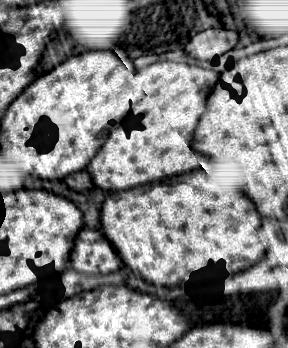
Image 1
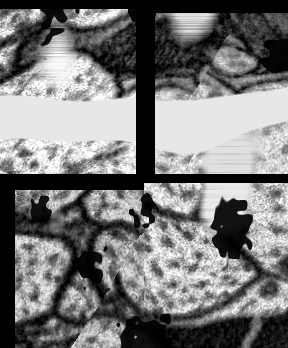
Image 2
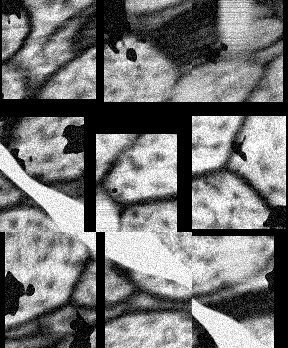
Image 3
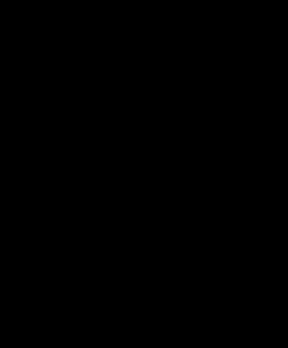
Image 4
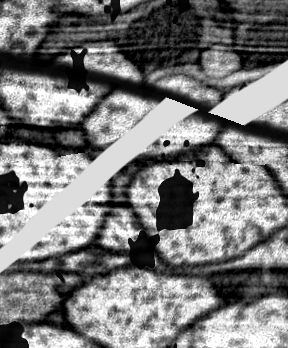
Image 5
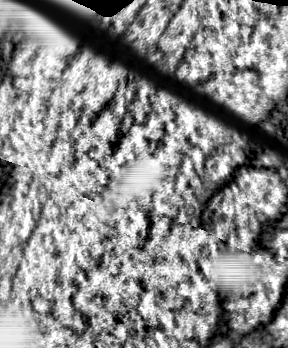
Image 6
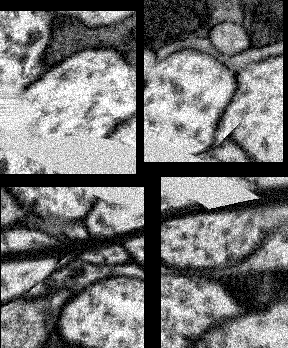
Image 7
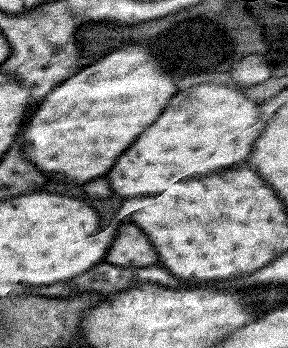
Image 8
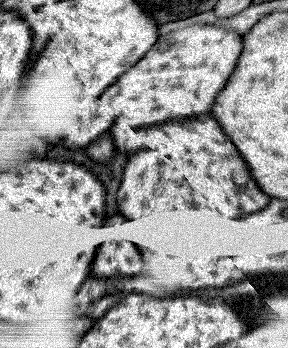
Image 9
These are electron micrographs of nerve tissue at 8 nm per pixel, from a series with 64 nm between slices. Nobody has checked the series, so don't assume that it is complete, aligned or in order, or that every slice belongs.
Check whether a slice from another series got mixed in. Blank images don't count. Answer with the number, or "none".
6

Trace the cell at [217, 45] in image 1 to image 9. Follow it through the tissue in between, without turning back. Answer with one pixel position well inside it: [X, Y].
[232, 1]

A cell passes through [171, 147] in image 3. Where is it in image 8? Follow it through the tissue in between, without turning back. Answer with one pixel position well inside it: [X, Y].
[202, 129]

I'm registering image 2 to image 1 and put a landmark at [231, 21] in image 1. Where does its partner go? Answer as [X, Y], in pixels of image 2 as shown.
[250, 47]

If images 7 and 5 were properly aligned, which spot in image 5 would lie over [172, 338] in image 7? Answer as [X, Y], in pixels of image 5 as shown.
[160, 341]

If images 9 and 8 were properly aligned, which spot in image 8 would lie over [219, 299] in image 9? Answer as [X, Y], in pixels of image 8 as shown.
[234, 287]

